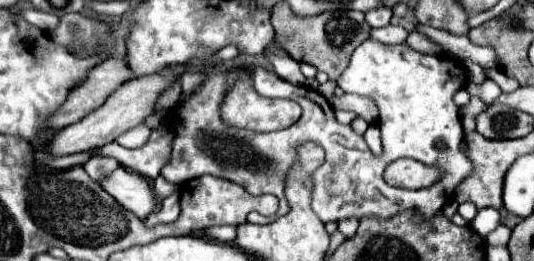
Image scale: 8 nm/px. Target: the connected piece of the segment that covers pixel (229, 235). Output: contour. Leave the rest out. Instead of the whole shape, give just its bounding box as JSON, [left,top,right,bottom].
[203,225,237,243]

